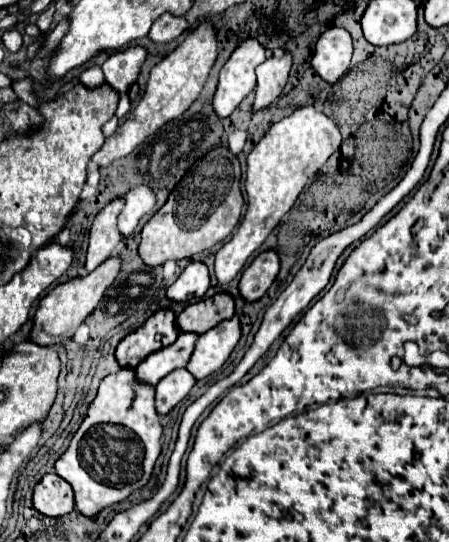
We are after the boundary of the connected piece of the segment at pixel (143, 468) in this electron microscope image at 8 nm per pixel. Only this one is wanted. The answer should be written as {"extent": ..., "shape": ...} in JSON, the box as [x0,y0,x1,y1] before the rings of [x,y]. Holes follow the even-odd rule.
{"extent":[56,368,162,518],"shape":[[[120,368],[100,382],[98,394],[74,432],[68,450],[56,460],[56,474],[72,486],[76,508],[88,518],[94,518],[106,506],[118,504],[134,490],[146,486],[162,452],[162,424],[154,408],[154,388],[138,386],[134,376],[134,370]],[[104,440],[140,440],[144,448],[106,448],[104,458]],[[112,454],[120,454],[120,458]]]}

